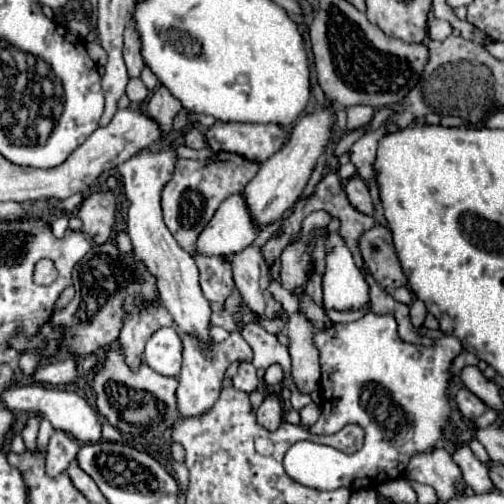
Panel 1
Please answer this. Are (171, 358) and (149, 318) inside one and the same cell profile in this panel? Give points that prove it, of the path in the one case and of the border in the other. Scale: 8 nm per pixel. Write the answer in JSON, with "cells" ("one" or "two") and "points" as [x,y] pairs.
{"cells":"two","points":[[144,363],[143,354],[145,346],[149,341],[149,338],[151,338],[151,336],[161,328],[176,327]]}

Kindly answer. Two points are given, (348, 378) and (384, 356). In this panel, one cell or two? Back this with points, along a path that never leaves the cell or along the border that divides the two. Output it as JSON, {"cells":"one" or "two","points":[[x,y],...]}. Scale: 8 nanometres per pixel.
{"cells":"one","points":[[363,357]]}

